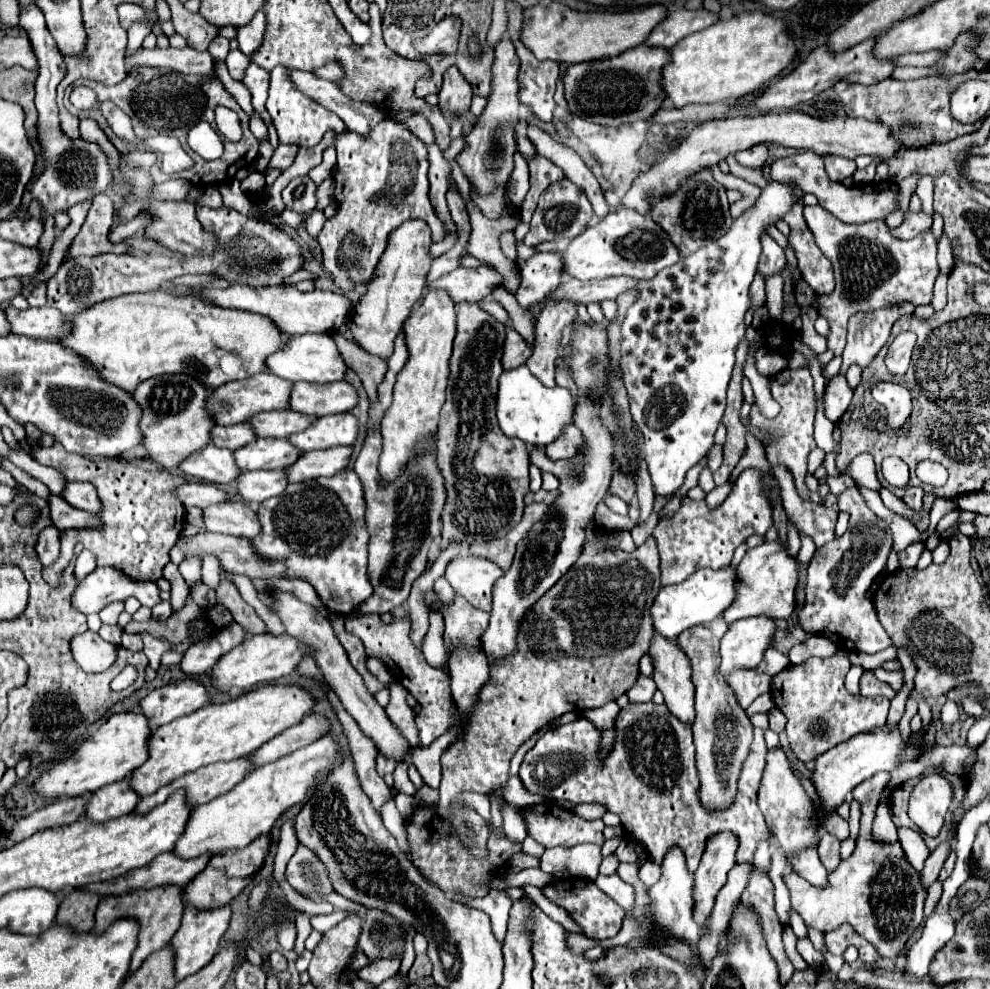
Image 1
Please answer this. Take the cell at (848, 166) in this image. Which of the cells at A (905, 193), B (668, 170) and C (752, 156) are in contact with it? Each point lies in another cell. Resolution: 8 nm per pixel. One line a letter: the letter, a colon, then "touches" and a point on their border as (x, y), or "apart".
A: apart
B: touches (840, 156)
C: apart

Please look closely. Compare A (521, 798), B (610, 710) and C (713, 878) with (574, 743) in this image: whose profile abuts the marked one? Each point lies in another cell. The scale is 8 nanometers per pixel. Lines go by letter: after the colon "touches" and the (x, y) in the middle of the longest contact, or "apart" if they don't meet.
A: touches (529, 790)
B: touches (601, 732)
C: touches (714, 833)

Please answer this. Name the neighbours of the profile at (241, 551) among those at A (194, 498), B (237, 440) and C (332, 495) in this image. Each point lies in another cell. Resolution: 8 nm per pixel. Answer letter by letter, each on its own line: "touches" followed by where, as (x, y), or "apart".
A: apart
B: apart
C: touches (269, 559)

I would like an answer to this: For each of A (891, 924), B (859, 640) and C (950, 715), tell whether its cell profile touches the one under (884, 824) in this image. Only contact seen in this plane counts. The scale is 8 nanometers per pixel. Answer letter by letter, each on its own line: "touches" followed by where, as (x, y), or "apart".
A: touches (874, 835)
B: apart
C: apart

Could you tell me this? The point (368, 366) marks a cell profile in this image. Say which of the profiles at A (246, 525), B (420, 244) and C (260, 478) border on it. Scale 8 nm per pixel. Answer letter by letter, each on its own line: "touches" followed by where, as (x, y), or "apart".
A: apart
B: touches (369, 352)
C: apart

